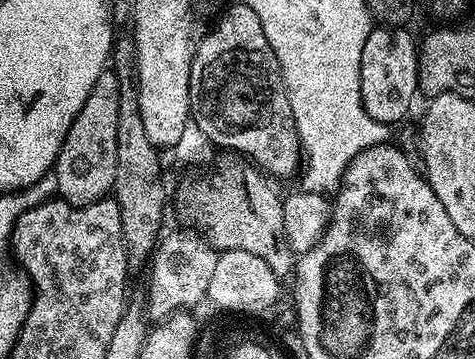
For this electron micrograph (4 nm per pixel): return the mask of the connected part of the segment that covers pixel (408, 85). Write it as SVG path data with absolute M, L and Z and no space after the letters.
M388 25L374 26L373 31L367 37L367 45L363 45L363 61L359 69L361 78L361 96L363 97L363 109L380 123L396 125L405 114L413 107L413 98L418 98L417 85L417 56L419 54L418 40L413 40L413 35L404 26L391 27Z

